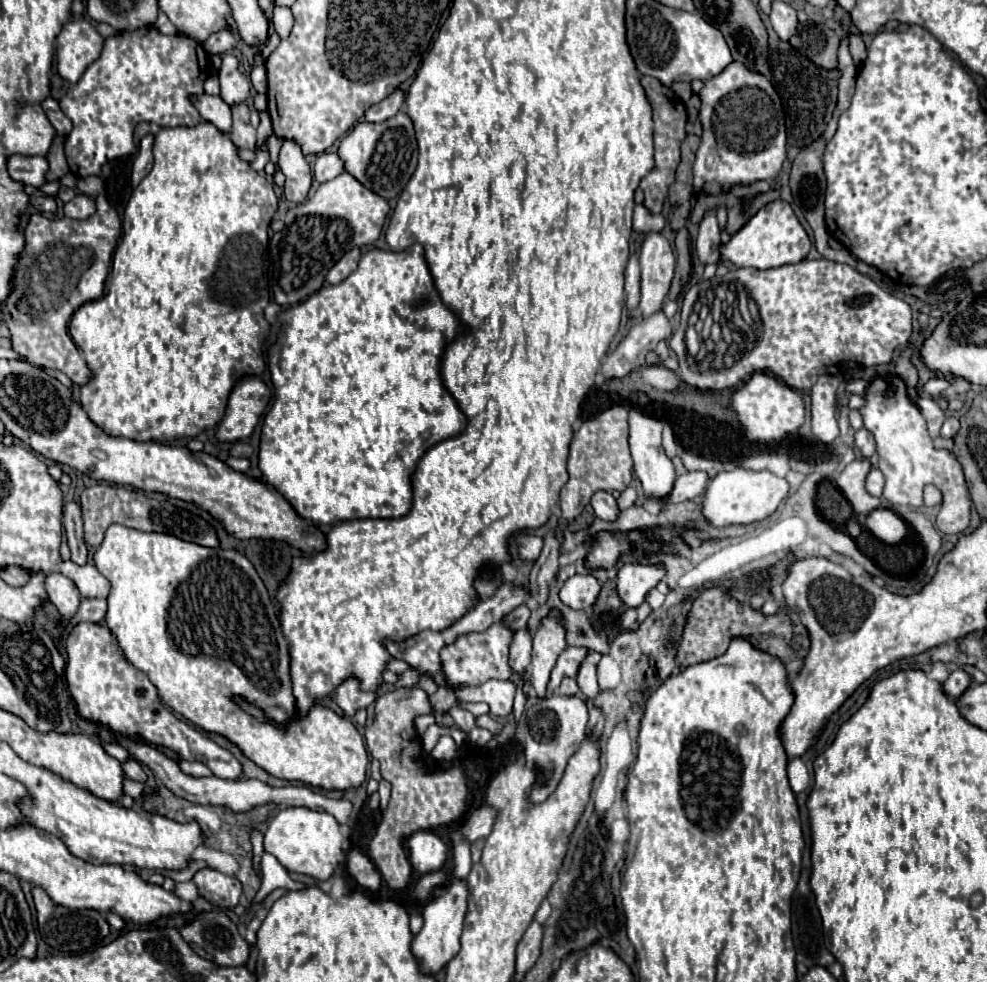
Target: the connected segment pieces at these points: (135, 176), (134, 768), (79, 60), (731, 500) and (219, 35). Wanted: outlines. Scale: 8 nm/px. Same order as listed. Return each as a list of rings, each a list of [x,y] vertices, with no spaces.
[[[147,135],[141,139],[141,145],[139,145],[139,151],[137,151],[137,157],[133,161],[133,171],[131,171],[131,181],[139,183],[147,173],[149,169],[153,167],[153,155],[151,155],[151,147],[153,147],[153,135]]]
[[[129,759],[129,761],[125,761],[125,763],[121,763],[121,767],[123,767],[123,773],[129,777],[129,779],[135,779],[135,781],[145,781],[145,773],[143,773],[143,769],[141,769],[141,765],[135,761],[135,759]]]
[[[71,21],[59,35],[57,35],[57,71],[59,75],[69,81],[77,83],[99,53],[101,53],[103,37],[95,31],[95,27],[85,21]]]
[[[735,467],[731,471],[721,471],[711,479],[711,485],[705,491],[705,503],[703,503],[703,513],[705,517],[717,525],[747,525],[761,521],[775,513],[779,503],[787,497],[789,483],[783,477],[773,475],[771,471],[753,471],[753,469],[743,469]]]
[[[221,29],[217,33],[211,33],[209,39],[203,43],[203,47],[205,47],[205,51],[209,51],[213,55],[221,55],[221,53],[233,49],[237,43],[239,43],[239,33],[237,31]]]

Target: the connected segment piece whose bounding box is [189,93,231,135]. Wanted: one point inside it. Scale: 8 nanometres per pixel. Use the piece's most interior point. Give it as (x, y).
(211, 107)

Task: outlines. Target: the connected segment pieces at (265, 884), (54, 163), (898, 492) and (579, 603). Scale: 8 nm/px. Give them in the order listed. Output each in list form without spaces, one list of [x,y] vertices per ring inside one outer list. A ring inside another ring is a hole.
[[[265,853],[261,859],[261,869],[263,869],[263,879],[261,879],[261,887],[255,895],[255,899],[251,901],[251,905],[259,905],[273,889],[277,887],[285,887],[285,889],[303,889],[303,883],[295,883],[291,881],[289,873],[283,869],[283,865],[271,855]]]
[[[56,136],[51,145],[51,149],[49,149],[49,153],[47,153],[47,157],[45,157],[47,163],[49,163],[49,171],[47,171],[47,175],[45,175],[45,181],[47,181],[47,183],[59,181],[59,179],[69,171],[64,154],[64,143],[64,137]]]
[[[877,377],[871,381],[865,393],[867,405],[861,407],[865,427],[875,435],[879,469],[885,475],[883,497],[893,505],[921,507],[921,495],[925,485],[935,485],[943,493],[943,503],[937,513],[937,529],[941,533],[961,533],[969,525],[971,495],[965,485],[961,463],[949,449],[935,449],[925,419],[916,404],[910,402],[905,383],[899,377]],[[879,385],[889,385],[881,391]]]
[[[573,575],[561,587],[561,601],[571,609],[587,609],[595,603],[601,591],[599,581],[593,575]]]

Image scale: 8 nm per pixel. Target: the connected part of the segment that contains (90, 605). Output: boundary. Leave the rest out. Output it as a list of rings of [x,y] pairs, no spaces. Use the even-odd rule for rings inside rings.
[[[81,599],[81,607],[77,615],[73,617],[73,623],[79,621],[91,621],[91,623],[103,623],[107,615],[107,601],[105,599]]]

